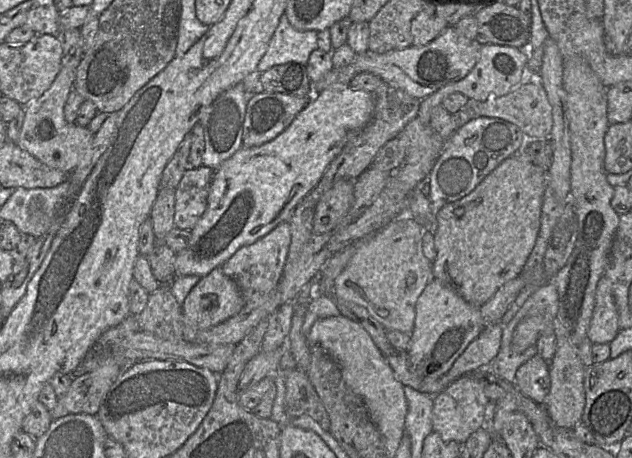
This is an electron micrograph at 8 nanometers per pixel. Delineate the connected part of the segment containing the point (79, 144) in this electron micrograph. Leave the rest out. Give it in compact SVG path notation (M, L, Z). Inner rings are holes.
M63 57L61 69L51 86L40 97L23 106L25 117L16 143L41 163L65 173L71 173L92 158L94 134L87 126L69 123L64 117L64 106L74 86L77 66Z

